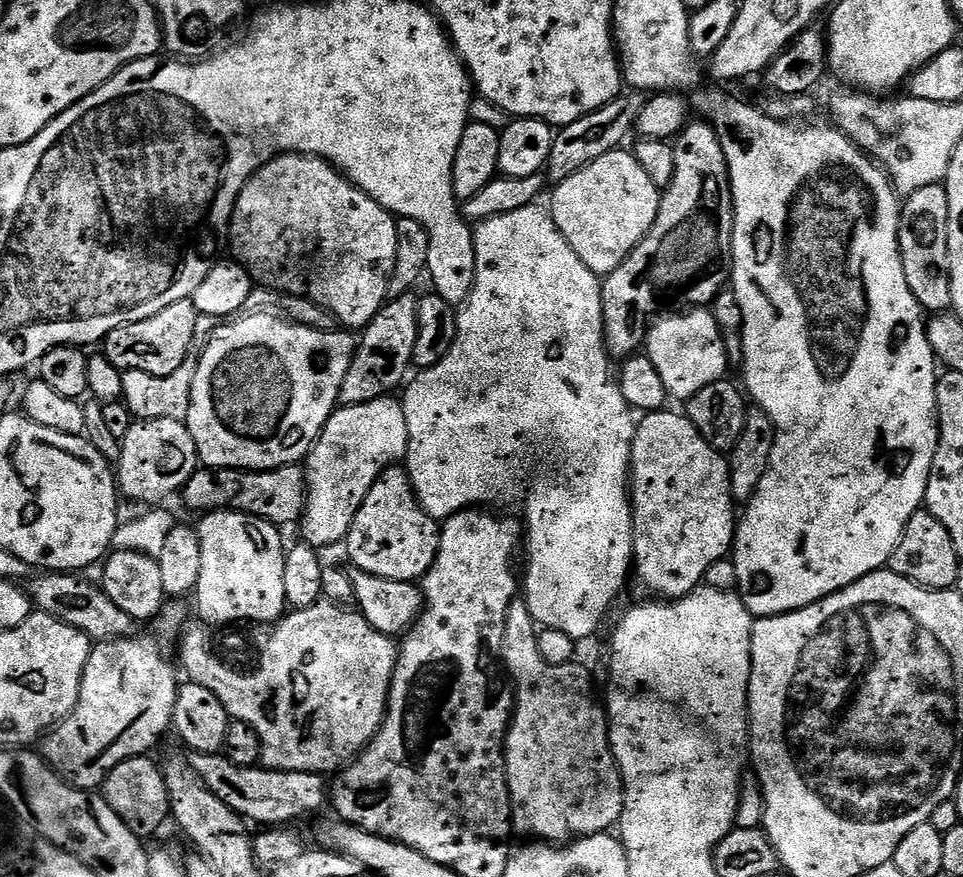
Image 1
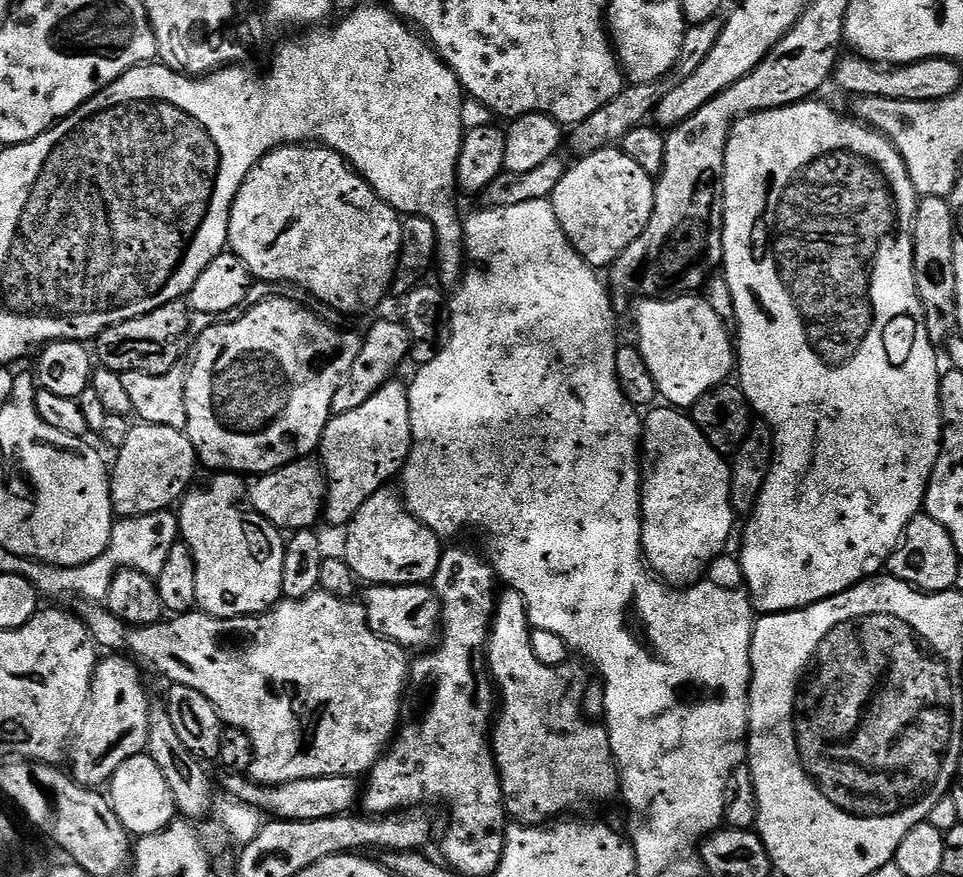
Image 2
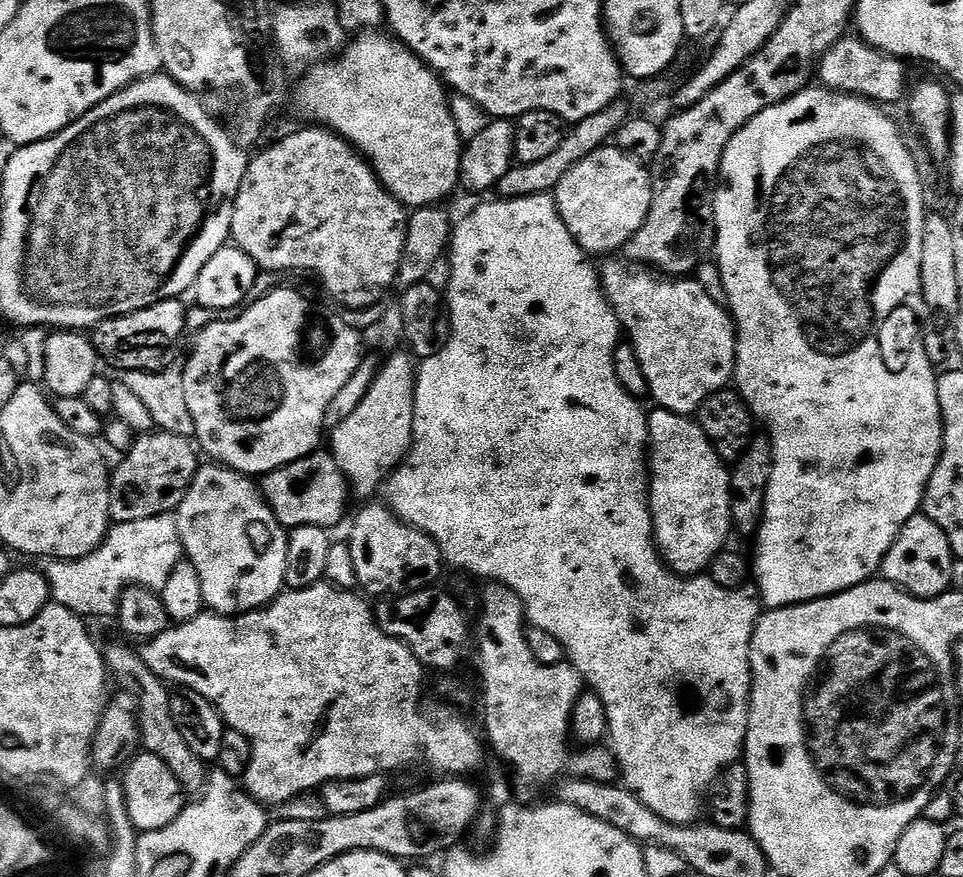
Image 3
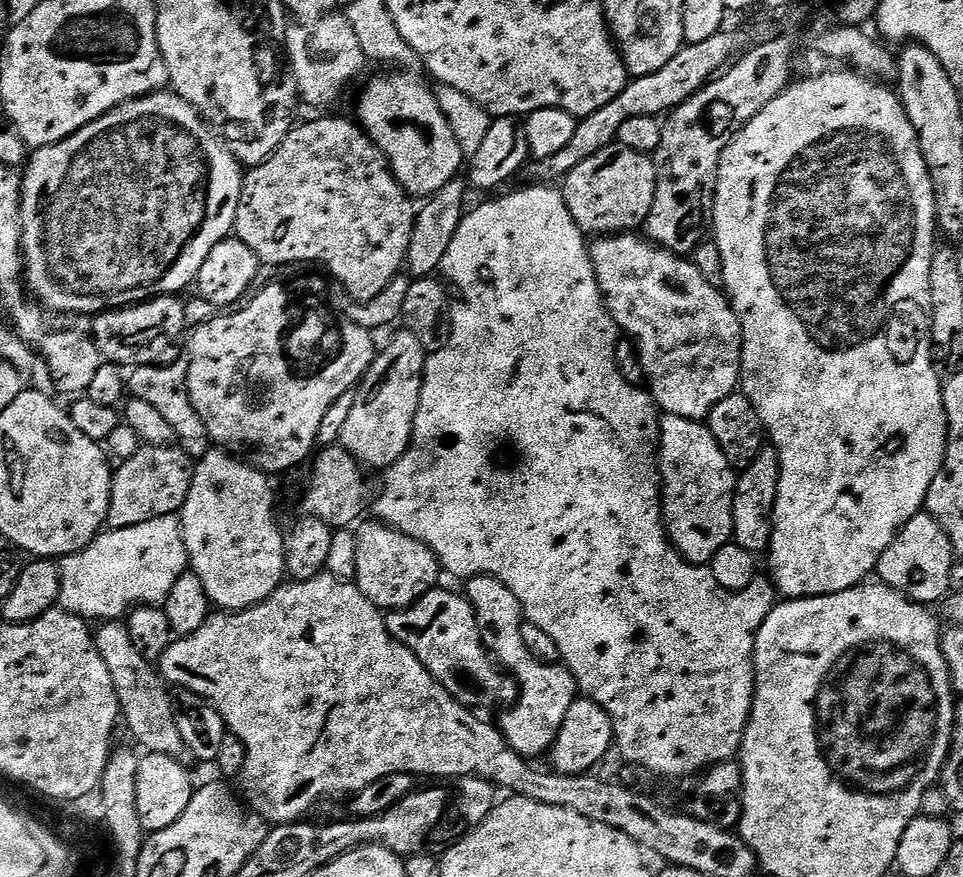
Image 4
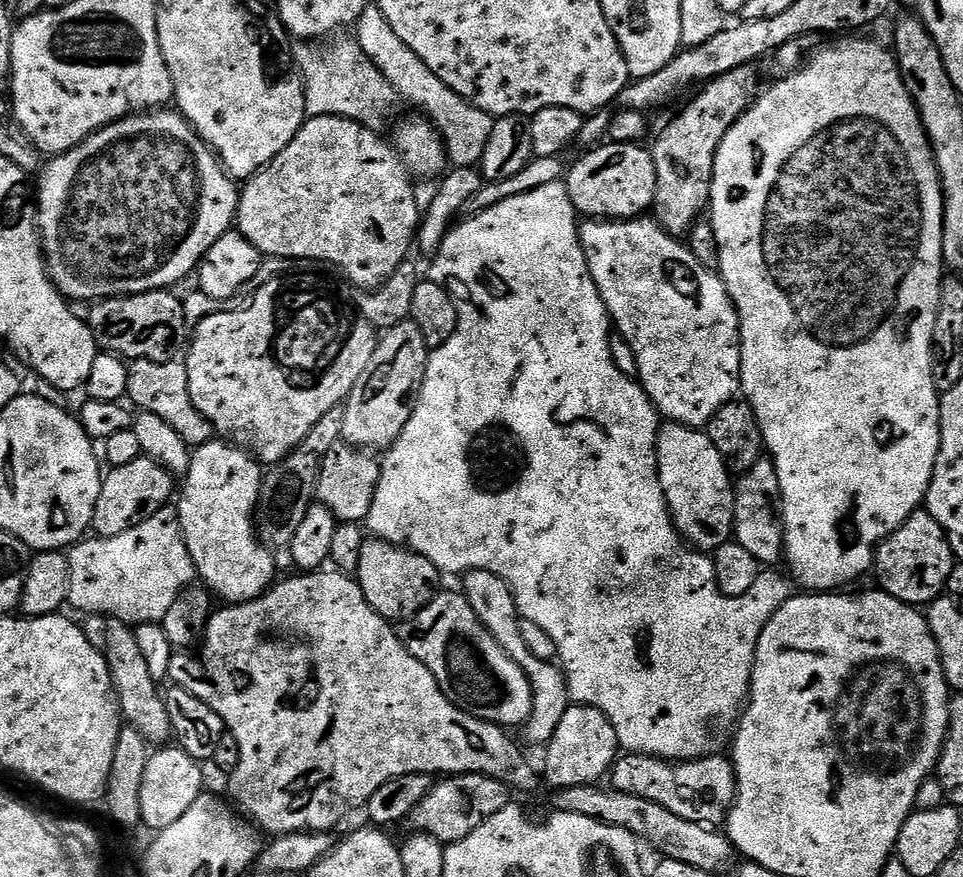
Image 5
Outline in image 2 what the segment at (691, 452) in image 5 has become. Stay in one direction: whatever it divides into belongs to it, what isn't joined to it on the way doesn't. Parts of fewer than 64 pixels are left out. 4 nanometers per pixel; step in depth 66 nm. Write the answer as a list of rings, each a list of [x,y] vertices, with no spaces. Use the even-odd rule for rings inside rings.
[[[671,406],[660,407],[653,407],[642,424],[642,550],[649,568],[657,577],[673,588],[682,589],[697,583],[707,573],[708,564],[727,549],[724,547],[732,536],[732,523],[738,520],[738,516],[732,511],[732,470],[729,461],[714,450],[710,442],[706,442],[691,415]]]

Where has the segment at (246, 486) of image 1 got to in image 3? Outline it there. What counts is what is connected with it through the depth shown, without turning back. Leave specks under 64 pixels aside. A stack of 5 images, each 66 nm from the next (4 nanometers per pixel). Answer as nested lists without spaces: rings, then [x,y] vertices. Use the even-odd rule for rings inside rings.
[[[328,450],[314,451],[306,458],[298,458],[298,462],[290,462],[269,472],[263,477],[262,491],[265,504],[285,530],[298,526],[318,526],[332,530],[335,524],[343,522],[348,512],[350,485],[344,471]]]

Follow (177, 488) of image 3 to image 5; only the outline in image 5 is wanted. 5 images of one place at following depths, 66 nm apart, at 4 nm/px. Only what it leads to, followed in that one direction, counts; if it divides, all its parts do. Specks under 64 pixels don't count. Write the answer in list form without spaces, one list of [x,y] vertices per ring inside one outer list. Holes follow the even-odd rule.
[[[141,458],[134,462],[129,462],[127,466],[118,466],[111,469],[103,477],[100,485],[100,493],[98,494],[98,506],[94,506],[94,518],[92,519],[91,531],[97,537],[107,538],[109,536],[117,536],[126,530],[130,530],[134,526],[138,526],[146,518],[150,518],[154,514],[158,514],[162,509],[169,507],[171,498],[174,496],[174,488],[172,492],[172,483],[174,477],[172,473],[166,471],[158,462]]]

